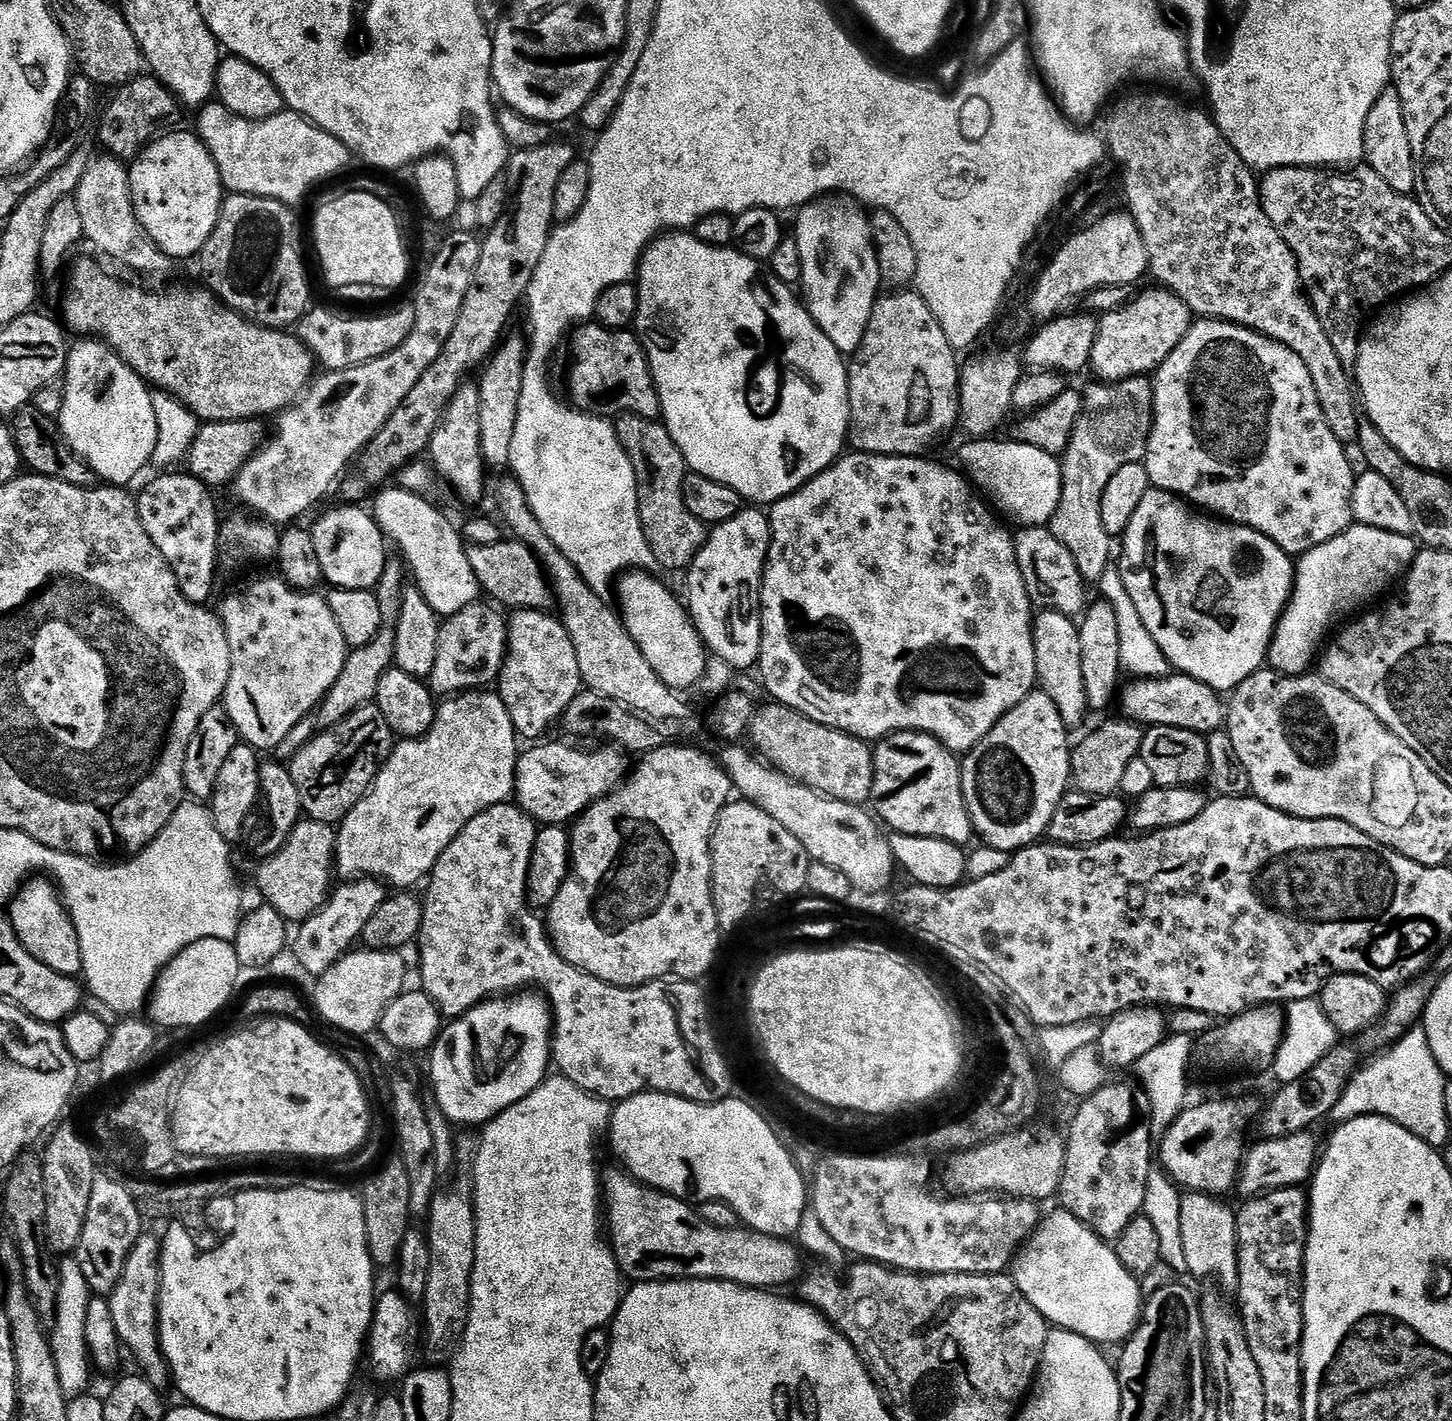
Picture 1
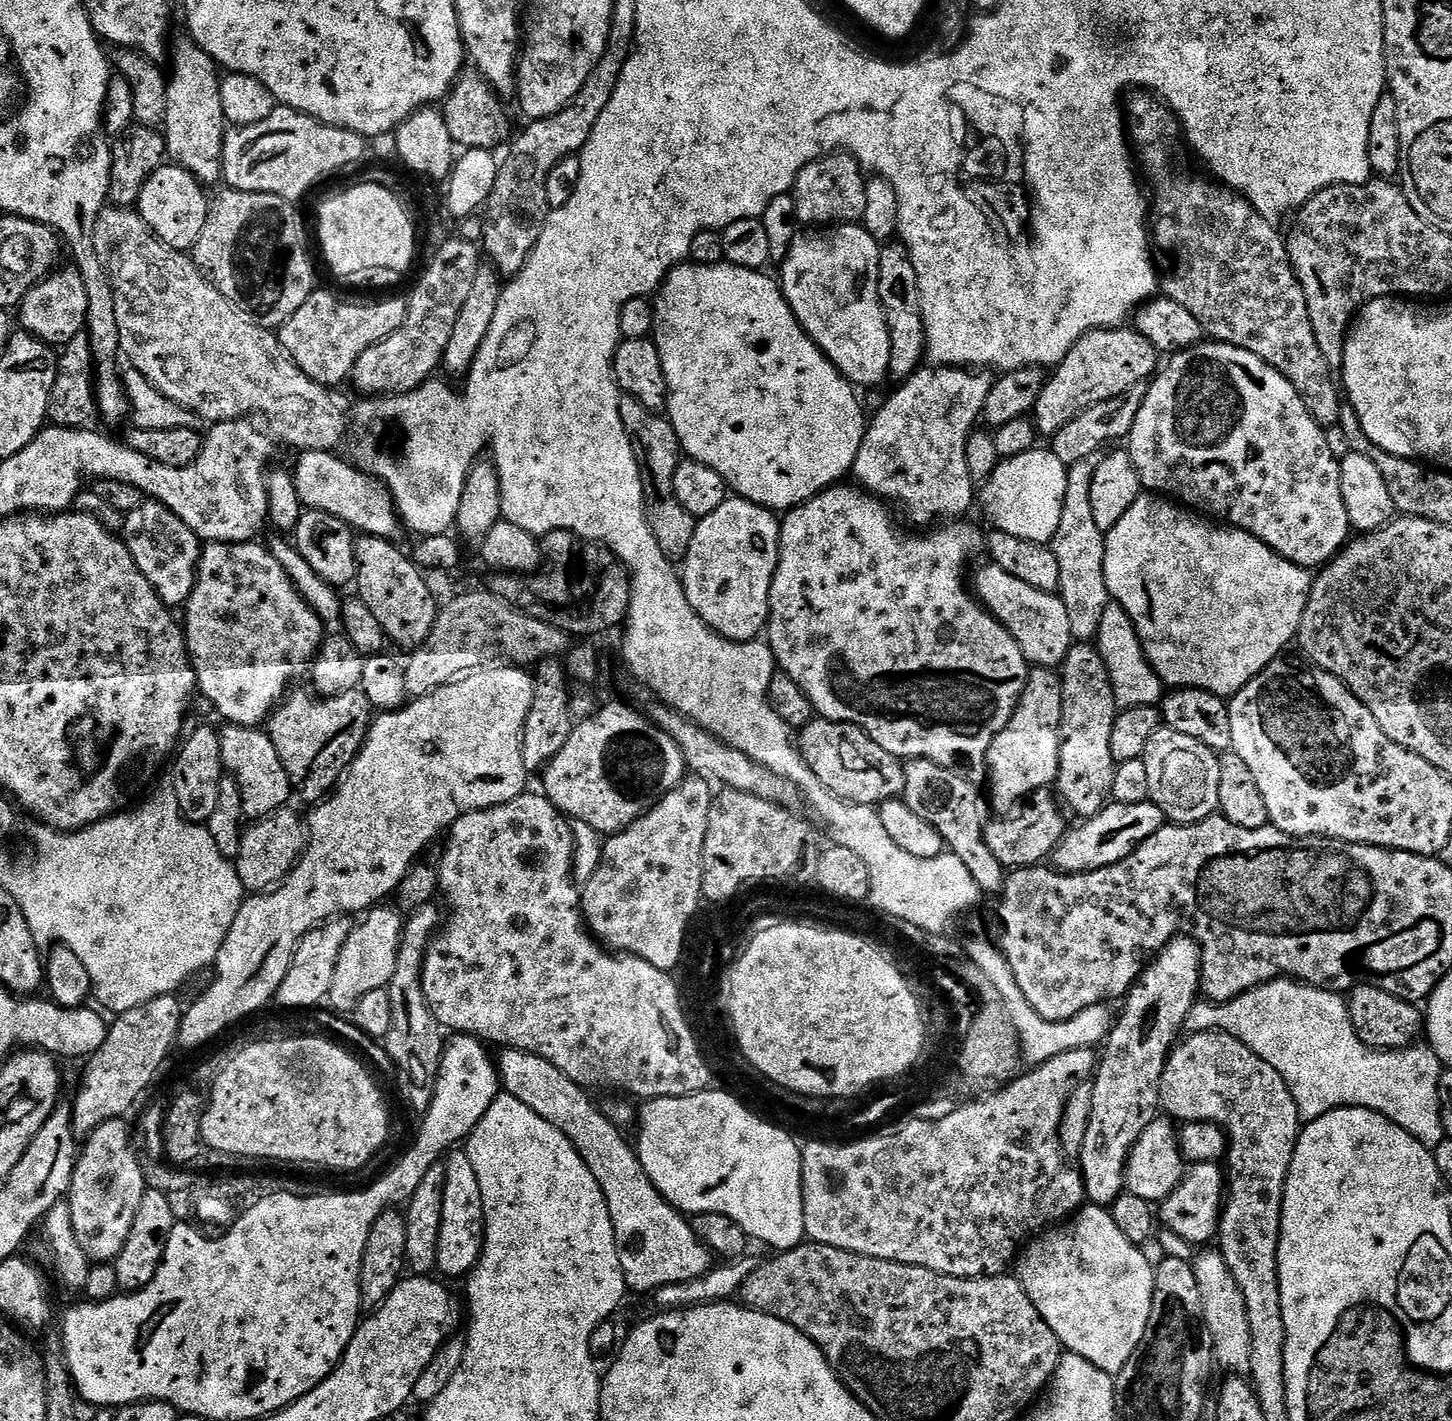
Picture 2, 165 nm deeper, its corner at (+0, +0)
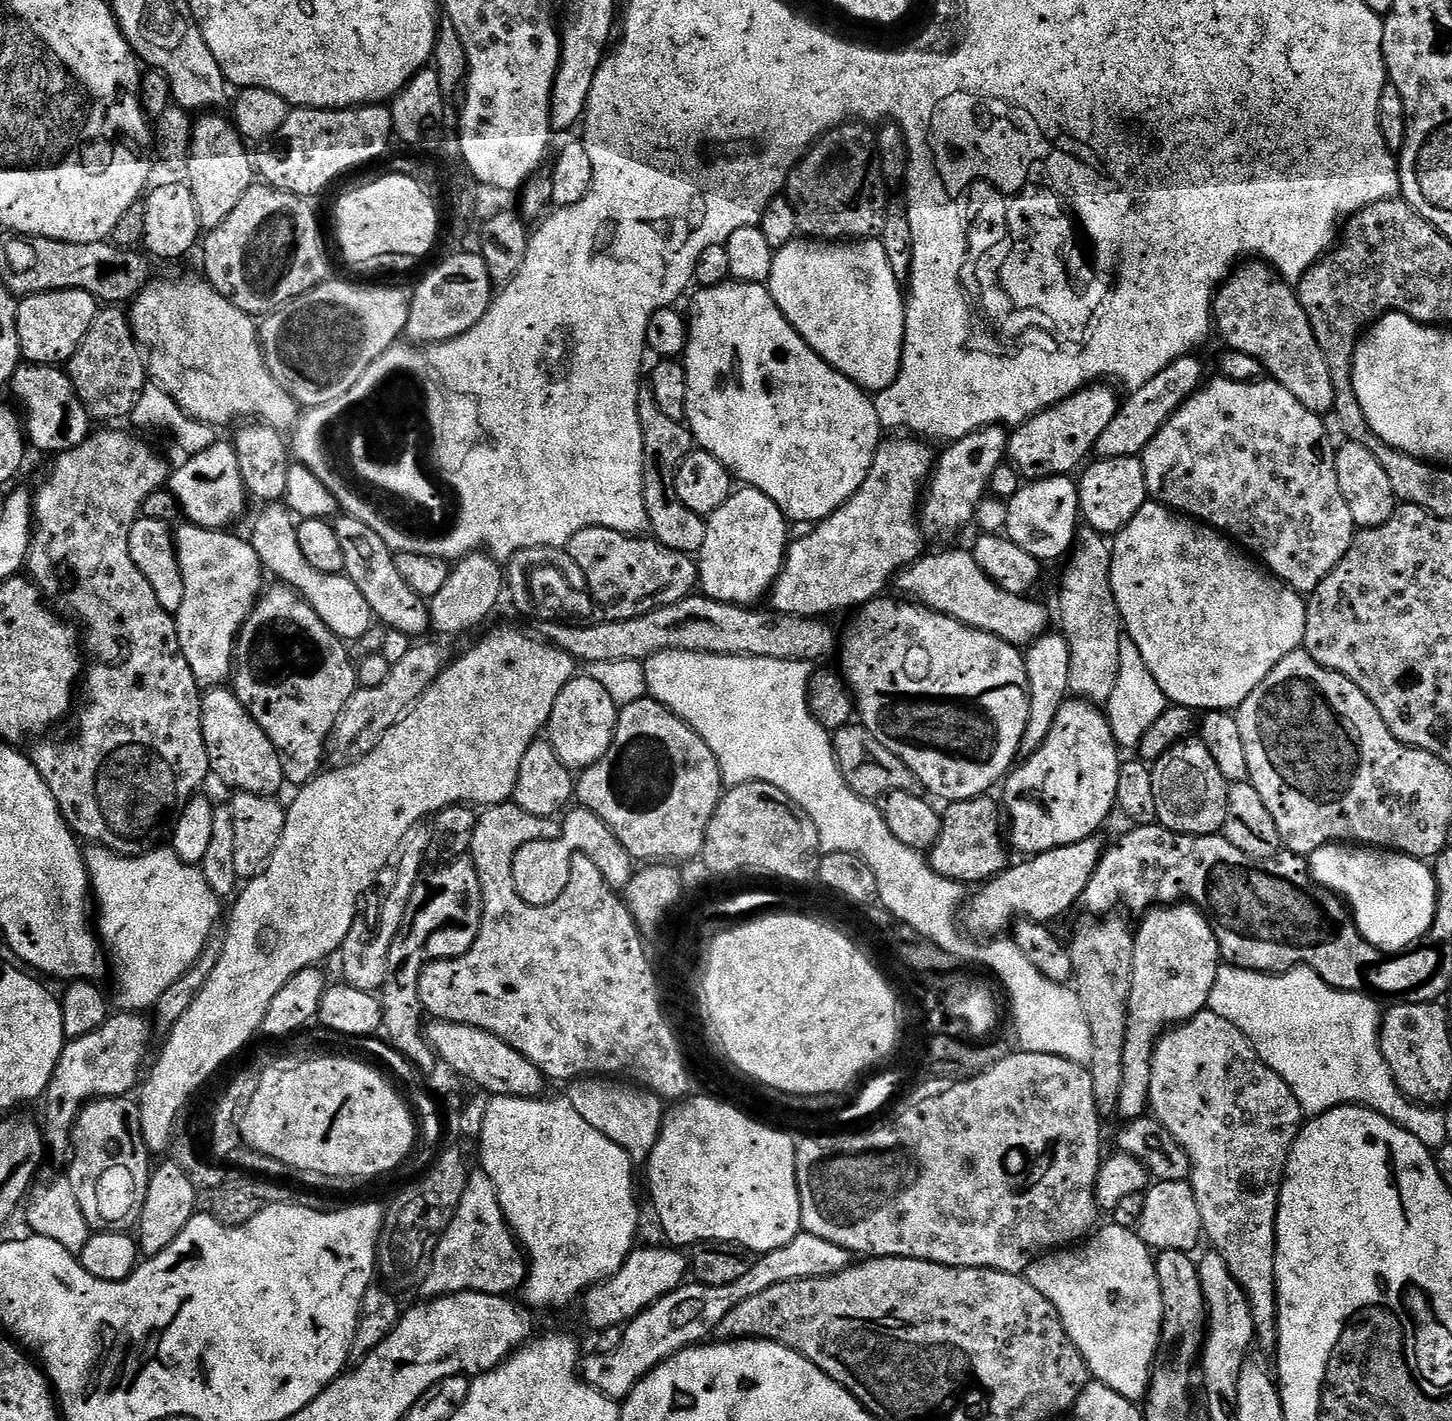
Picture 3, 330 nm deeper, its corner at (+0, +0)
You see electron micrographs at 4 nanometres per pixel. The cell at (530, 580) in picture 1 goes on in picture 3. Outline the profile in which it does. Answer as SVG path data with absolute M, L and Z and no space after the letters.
M583 528L568 539L566 551L576 560L578 566L585 571L586 589L595 607L605 620L629 620L638 618L655 608L670 606L682 598L693 595L698 584L698 564L687 552L670 550L662 546L655 538L647 538L640 534L629 534L610 530L609 528Z

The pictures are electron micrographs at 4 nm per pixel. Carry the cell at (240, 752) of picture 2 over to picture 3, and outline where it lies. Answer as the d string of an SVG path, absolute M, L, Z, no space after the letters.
M212 686L200 697L202 710L202 738L206 742L208 767L226 787L236 792L249 792L259 796L275 797L286 788L282 758L274 750L274 742L266 738L262 726L242 706L235 691L224 686Z

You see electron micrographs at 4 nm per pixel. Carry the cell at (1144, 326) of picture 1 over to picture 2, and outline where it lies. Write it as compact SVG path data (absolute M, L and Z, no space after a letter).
M1131 327L1095 328L1086 333L1072 347L1070 354L1066 354L1064 361L1055 365L1053 372L1056 373L1047 377L1034 409L1037 433L1051 438L1090 406L1129 392L1136 384L1145 383L1157 371L1156 359L1155 346Z

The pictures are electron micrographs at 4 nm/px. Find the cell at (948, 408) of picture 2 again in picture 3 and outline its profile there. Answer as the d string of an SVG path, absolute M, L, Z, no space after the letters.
M904 438L908 440L888 440L885 439L880 445L880 449L876 452L874 462L870 466L870 474L866 474L866 482L862 482L860 489L850 497L834 514L830 514L826 519L819 521L811 529L809 536L804 536L801 540L793 539L788 545L787 552L784 553L784 566L780 569L776 583L772 585L770 593L771 611L781 612L782 614L790 614L791 616L810 616L813 618L828 618L831 612L844 612L855 610L861 604L868 604L877 596L885 591L887 584L893 583L894 577L903 572L905 568L909 568L915 560L919 560L925 555L924 540L926 541L926 533L922 527L921 517L918 515L918 509L922 504L922 489L925 487L926 481L931 477L934 471L934 452L932 452L927 443L921 442L916 438Z

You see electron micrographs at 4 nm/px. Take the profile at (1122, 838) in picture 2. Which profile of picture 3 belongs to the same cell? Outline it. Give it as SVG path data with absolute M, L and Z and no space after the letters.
M1094 835L1082 842L1074 842L1070 846L1043 852L1038 858L1025 859L1023 861L1025 864L1013 863L1005 868L1000 875L987 881L977 891L981 892L973 900L971 897L967 901L966 911L962 916L966 928L968 923L967 931L1000 934L1003 933L1000 931L1004 927L1008 928L1017 918L1053 922L1052 920L1058 919L1059 916L1066 915L1072 907L1075 909L1080 903L1082 887L1080 872L1084 872L1083 874L1093 872L1106 851L1106 844L1100 839L1099 835Z

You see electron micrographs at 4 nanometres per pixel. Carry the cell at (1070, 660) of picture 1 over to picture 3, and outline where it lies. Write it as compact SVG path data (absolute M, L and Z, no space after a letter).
M971 551L936 552L925 554L915 560L909 568L905 568L894 580L895 587L900 587L905 597L915 603L934 610L938 614L946 614L958 622L995 636L1001 636L1007 644L1027 646L1039 640L1049 631L1048 612L1028 596L1010 594L1002 590L978 566Z

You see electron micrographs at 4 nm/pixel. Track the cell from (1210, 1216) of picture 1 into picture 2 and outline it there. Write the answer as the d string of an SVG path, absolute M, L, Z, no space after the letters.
M1219 1251L1201 1252L1204 1253L1195 1257L1194 1267L1198 1290L1202 1290L1204 1317L1212 1339L1212 1359L1233 1377L1247 1377L1250 1370L1250 1318L1246 1318L1246 1302L1242 1298L1242 1290L1238 1290L1238 1282L1234 1282L1234 1274L1230 1274Z

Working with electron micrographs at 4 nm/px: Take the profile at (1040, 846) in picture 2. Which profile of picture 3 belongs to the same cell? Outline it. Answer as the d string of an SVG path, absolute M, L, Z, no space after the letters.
M985 794L972 800L958 800L949 803L945 807L948 809L943 809L938 842L930 850L930 863L932 869L944 880L952 880L961 886L980 886L1009 867L1006 836L1000 833L1002 808L992 798Z

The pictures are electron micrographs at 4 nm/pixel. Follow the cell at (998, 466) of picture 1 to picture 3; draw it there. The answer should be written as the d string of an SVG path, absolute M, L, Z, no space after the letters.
M1051 476L1045 480L1025 483L1014 494L1008 505L1008 527L1006 534L1022 550L1034 554L1042 562L1067 557L1076 543L1078 525L1081 523L1080 490L1072 476Z

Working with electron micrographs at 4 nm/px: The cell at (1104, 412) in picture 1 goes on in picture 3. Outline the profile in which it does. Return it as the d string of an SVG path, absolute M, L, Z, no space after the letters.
M1081 527L1077 531L1076 543L1072 545L1066 563L1068 563L1068 569L1064 572L1064 593L1060 596L1060 620L1064 623L1062 635L1068 640L1072 651L1068 691L1079 699L1087 700L1097 706L1104 706L1107 705L1110 696L1114 694L1114 684L1118 682L1118 670L1120 669L1118 656L1122 650L1122 642L1126 639L1110 580L1111 543L1092 528Z

